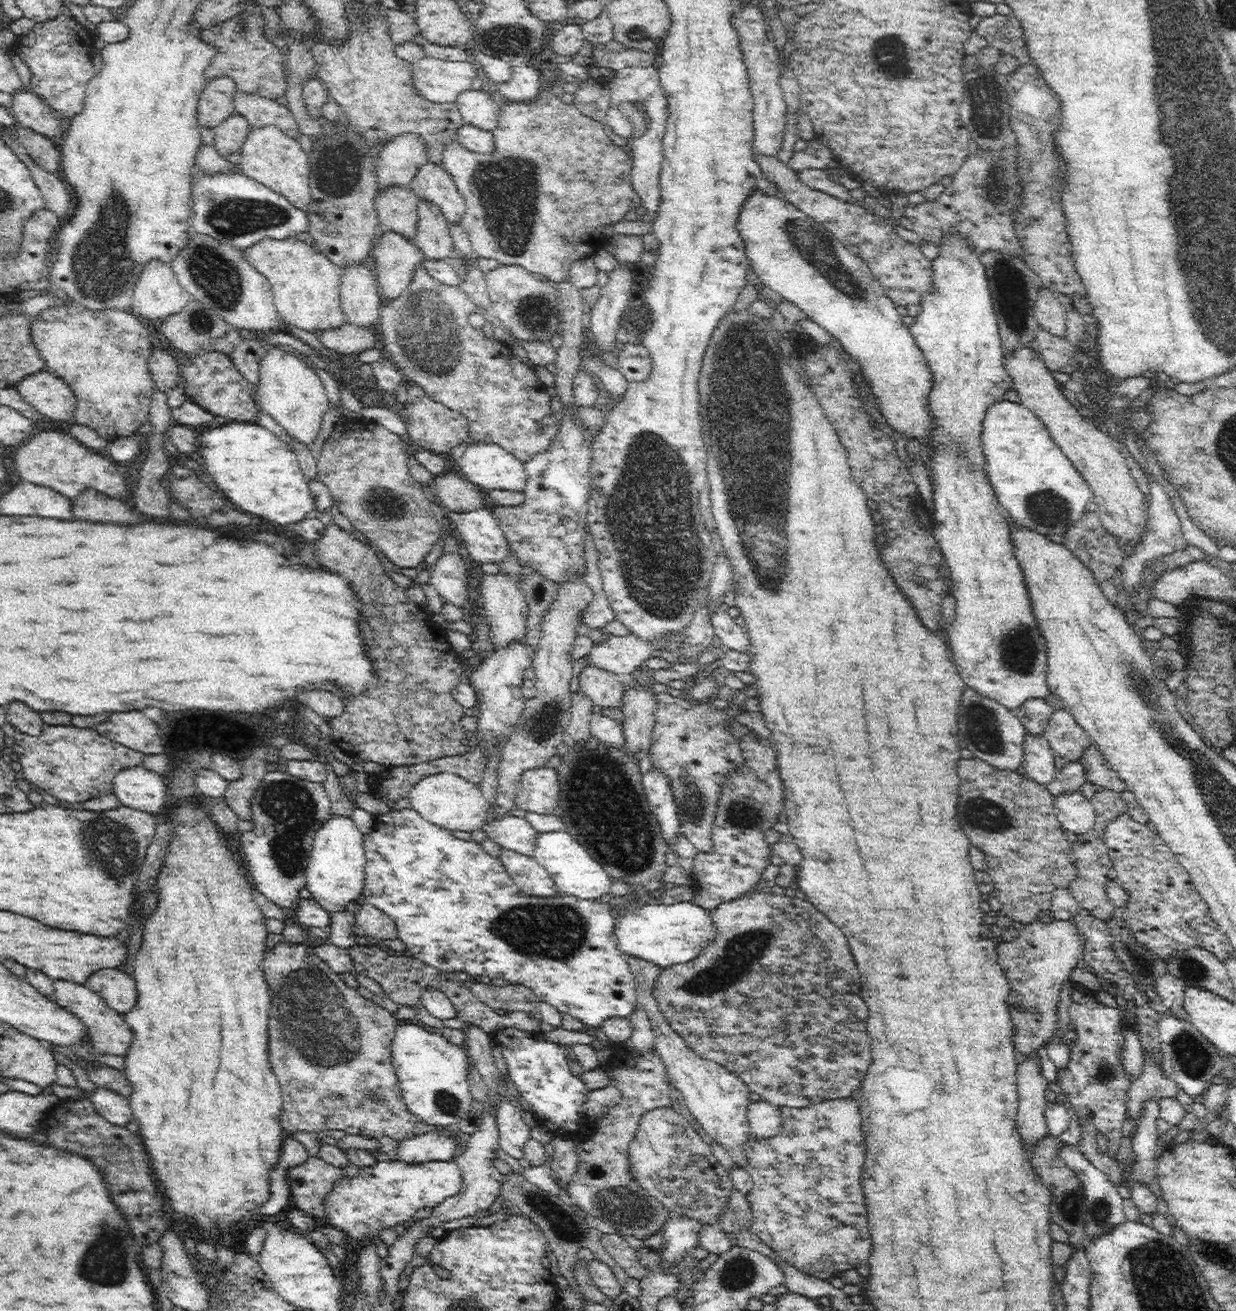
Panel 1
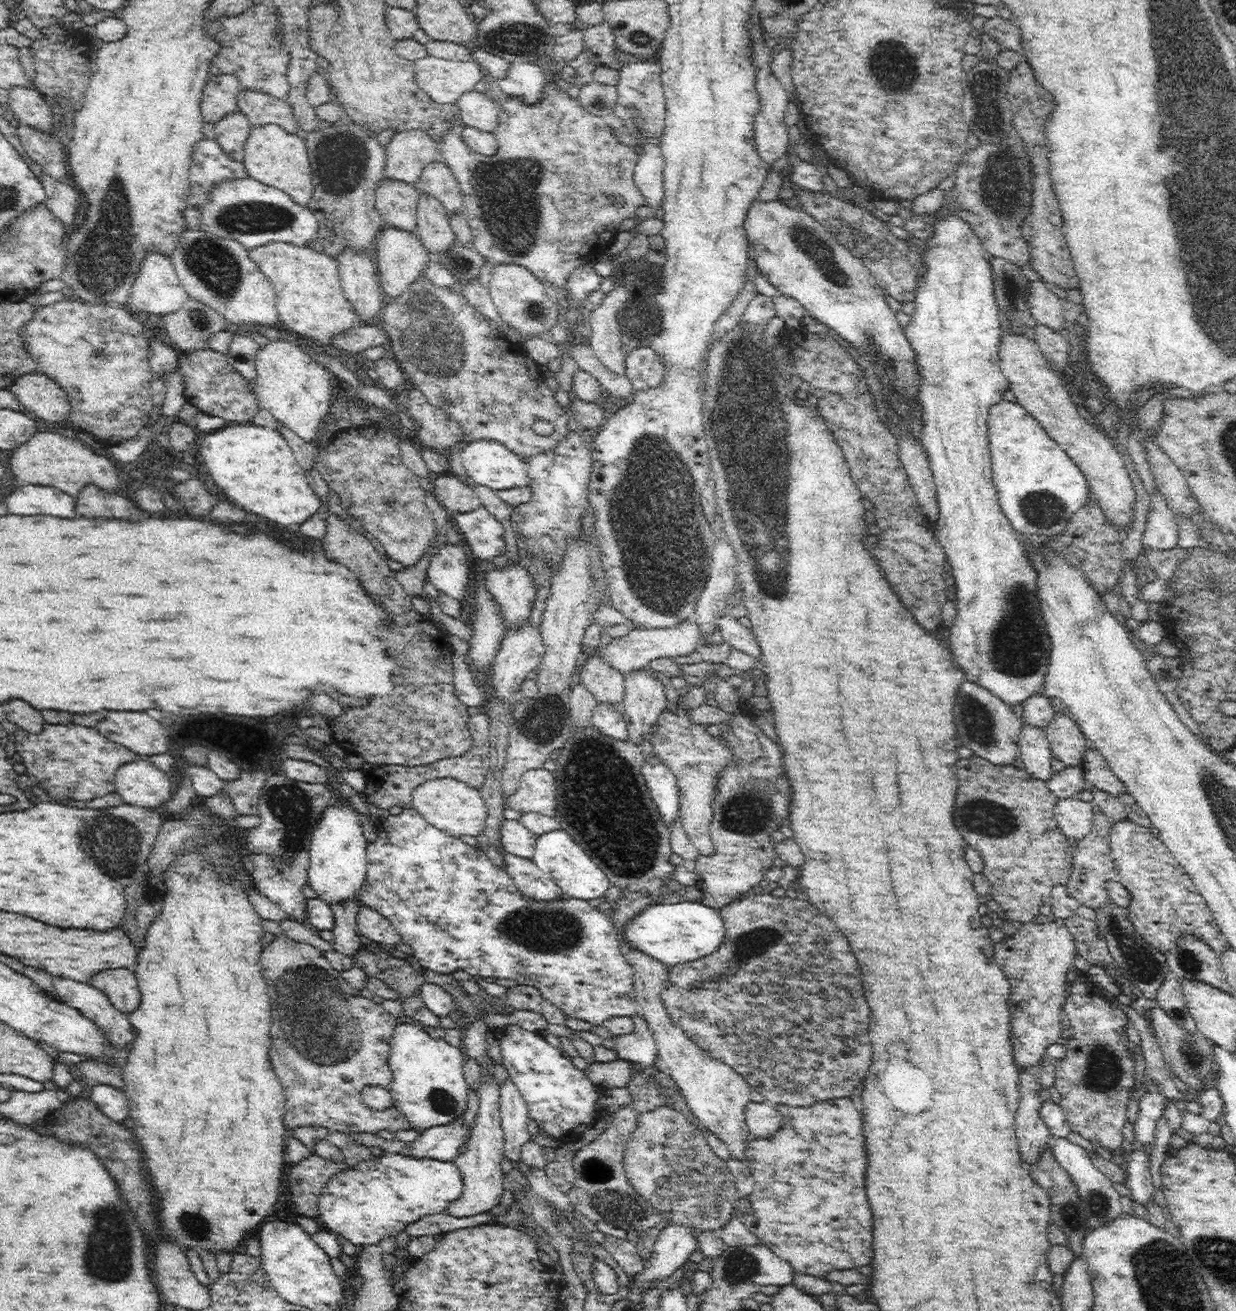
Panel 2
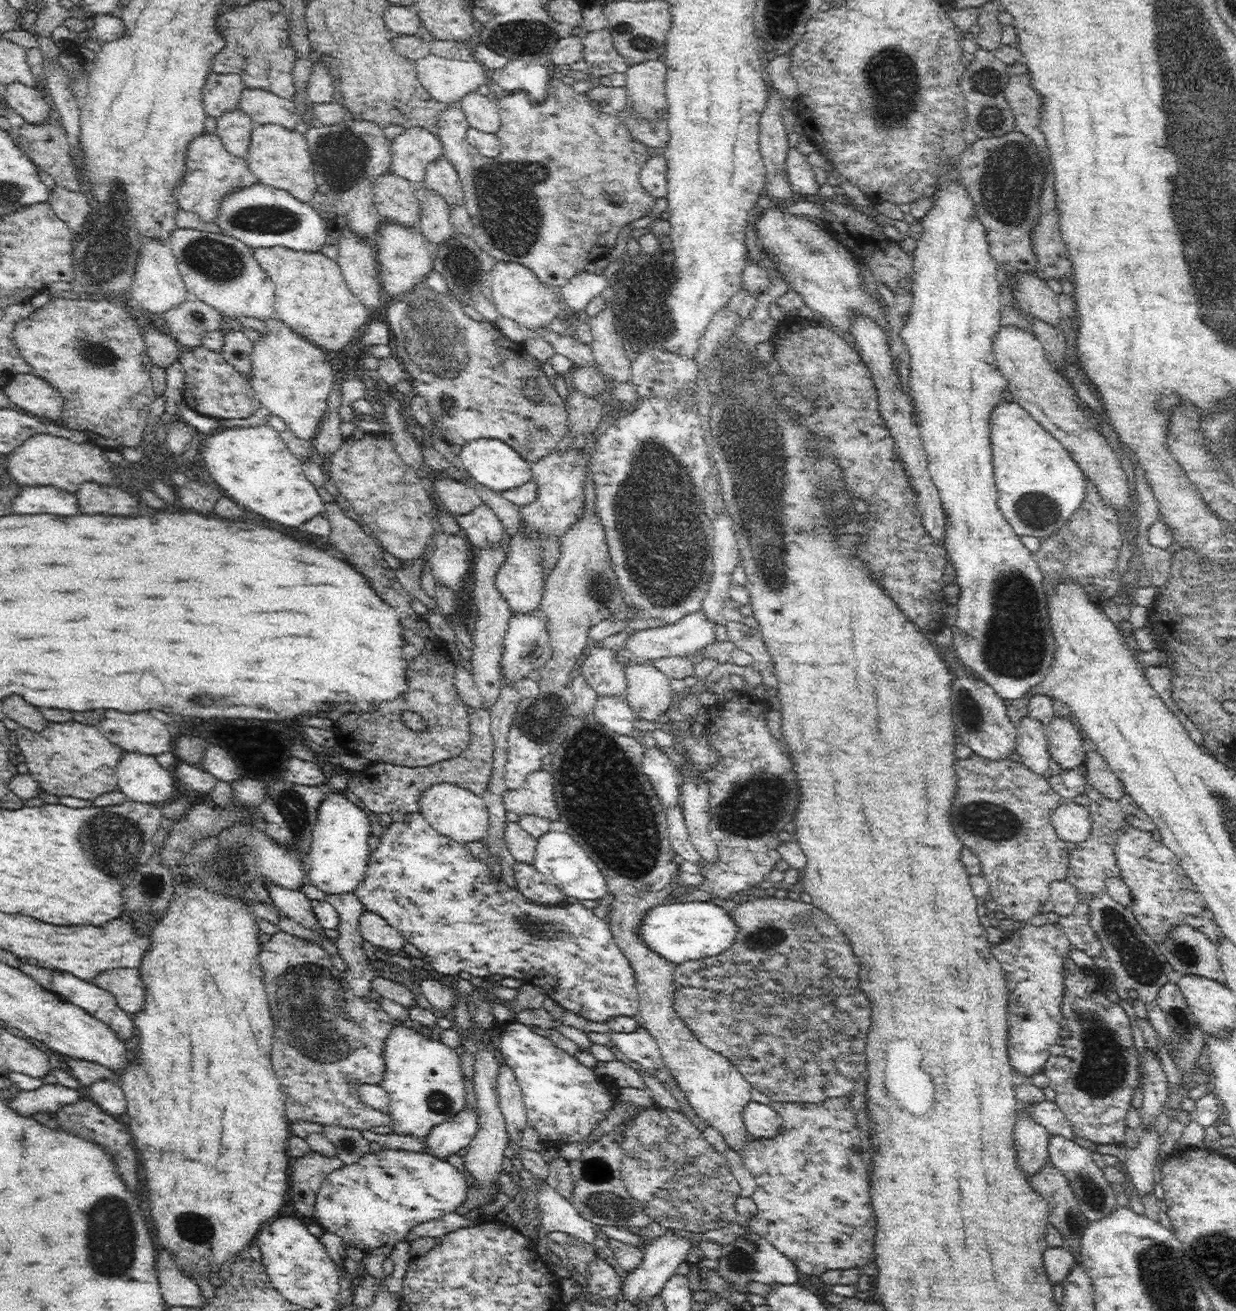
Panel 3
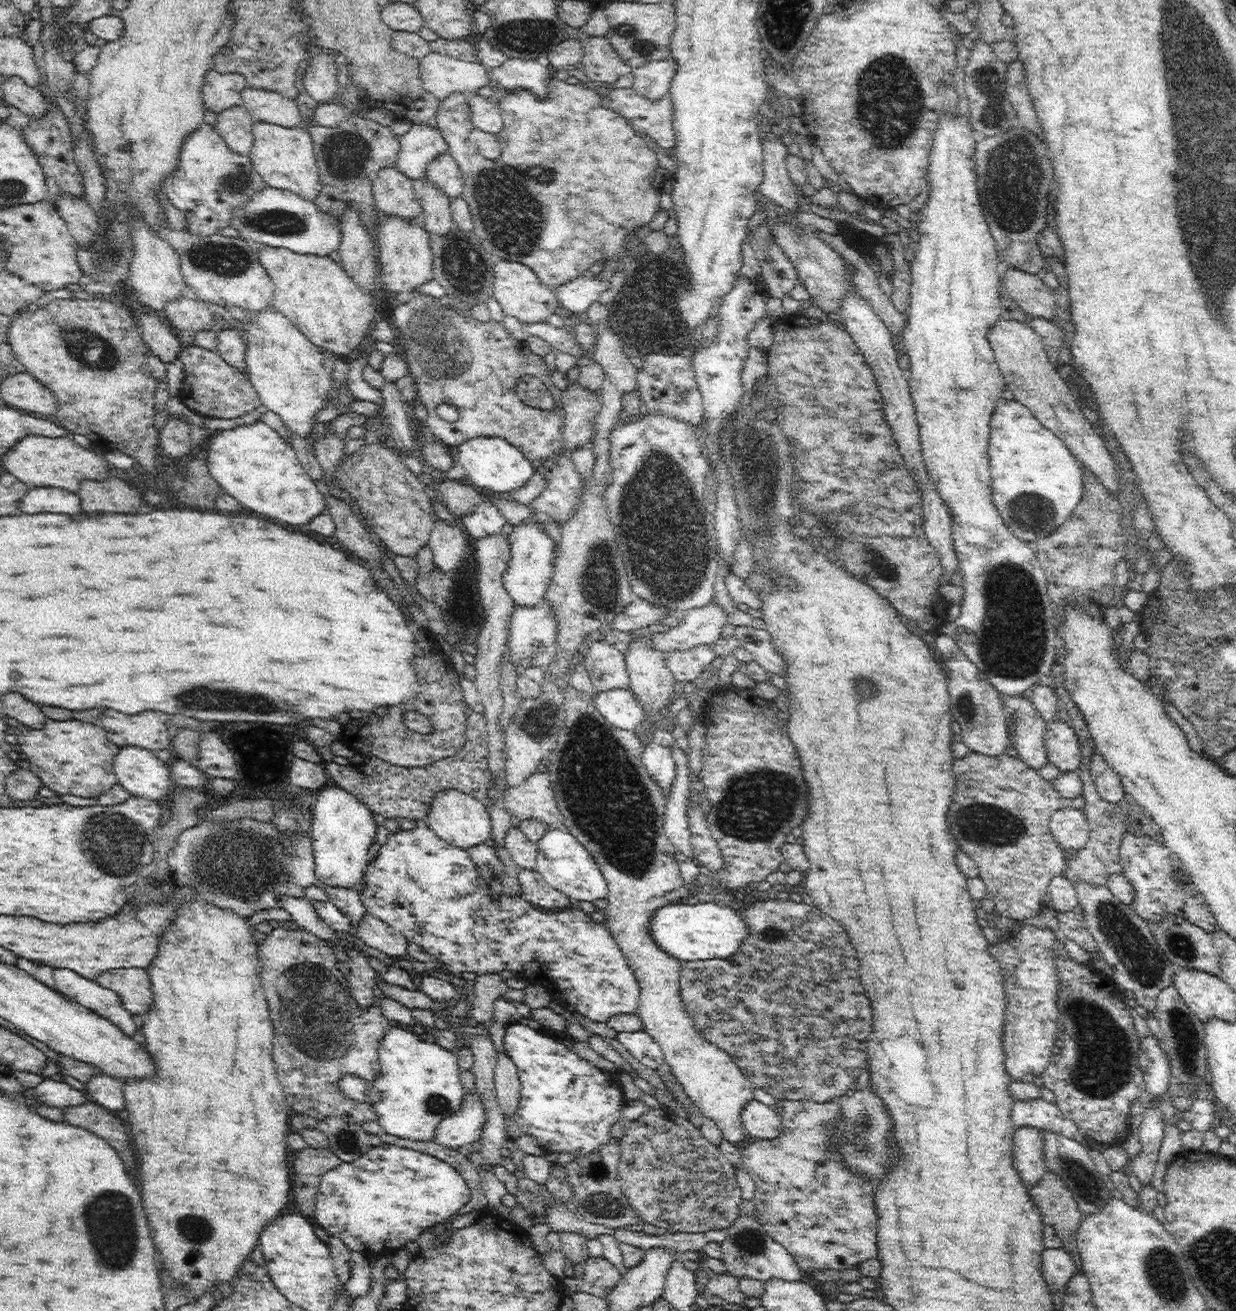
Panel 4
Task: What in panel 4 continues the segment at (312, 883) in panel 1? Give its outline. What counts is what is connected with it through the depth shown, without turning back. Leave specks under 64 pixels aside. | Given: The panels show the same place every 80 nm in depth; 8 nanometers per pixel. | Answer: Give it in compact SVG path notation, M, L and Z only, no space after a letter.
M327 785L319 790L315 798L313 817L309 836L315 883L325 890L354 888L362 882L370 862L368 850L377 831L372 811L344 788Z

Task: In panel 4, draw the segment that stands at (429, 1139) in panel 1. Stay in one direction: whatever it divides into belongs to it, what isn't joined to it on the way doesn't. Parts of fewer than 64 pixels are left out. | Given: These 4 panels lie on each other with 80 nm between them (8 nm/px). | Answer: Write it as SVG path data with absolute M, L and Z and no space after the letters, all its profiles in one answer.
M475 1094L466 1096L461 1107L436 1126L432 1141L445 1150L466 1152L478 1140L484 1120L480 1099Z

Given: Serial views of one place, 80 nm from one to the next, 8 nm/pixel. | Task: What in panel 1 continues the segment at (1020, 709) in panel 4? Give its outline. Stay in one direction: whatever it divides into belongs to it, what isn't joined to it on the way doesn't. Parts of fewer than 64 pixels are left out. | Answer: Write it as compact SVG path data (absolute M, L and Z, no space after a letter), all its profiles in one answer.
M1028 734L1024 745L1024 764L1026 776L1037 785L1049 785L1056 776L1055 754L1049 740L1043 736Z

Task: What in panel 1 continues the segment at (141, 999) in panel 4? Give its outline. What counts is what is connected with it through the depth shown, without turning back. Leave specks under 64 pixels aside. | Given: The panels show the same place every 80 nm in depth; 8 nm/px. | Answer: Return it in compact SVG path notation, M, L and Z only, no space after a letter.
M98 970L88 976L84 986L94 993L98 992L102 1002L118 1014L126 1014L136 1006L134 980L120 970Z

